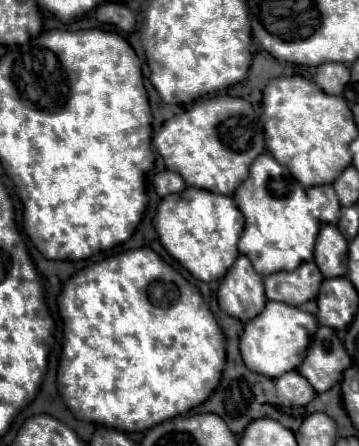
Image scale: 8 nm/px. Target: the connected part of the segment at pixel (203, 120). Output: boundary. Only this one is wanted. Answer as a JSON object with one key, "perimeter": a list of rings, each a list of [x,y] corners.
{"perimeter":[[[229,95],[195,101],[181,115],[165,121],[161,131],[153,137],[153,145],[161,153],[167,169],[179,173],[187,185],[223,195],[235,193],[239,183],[247,179],[253,159],[265,151],[259,115],[249,101]]]}

